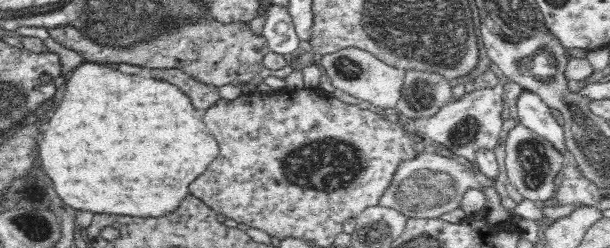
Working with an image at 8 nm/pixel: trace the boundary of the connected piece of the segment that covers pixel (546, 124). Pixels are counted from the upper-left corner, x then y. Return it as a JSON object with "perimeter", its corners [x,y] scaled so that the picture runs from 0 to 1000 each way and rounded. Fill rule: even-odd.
{"perimeter":[[[857,359],[848,399],[848,444],[851,500],[893,560],[920,625],[934,613],[923,516],[905,468],[903,435],[893,423],[890,399],[879,371]]]}

